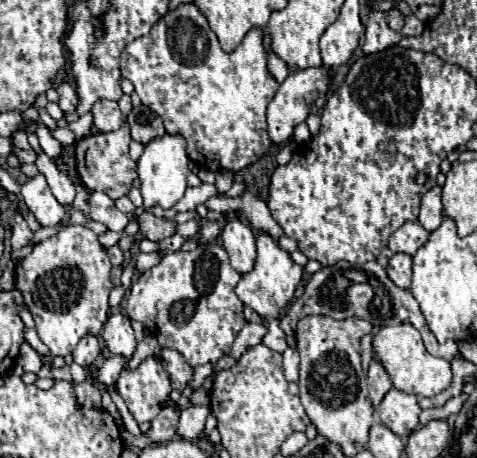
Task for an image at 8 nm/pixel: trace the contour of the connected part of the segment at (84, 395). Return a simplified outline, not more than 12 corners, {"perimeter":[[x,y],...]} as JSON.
{"perimeter":[[84,381],[74,385],[80,405],[100,409],[102,399],[96,385]]}

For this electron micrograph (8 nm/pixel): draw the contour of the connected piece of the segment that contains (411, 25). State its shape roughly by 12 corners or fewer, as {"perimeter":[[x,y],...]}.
{"perimeter":[[414,15],[406,17],[402,35],[420,35],[424,23]]}

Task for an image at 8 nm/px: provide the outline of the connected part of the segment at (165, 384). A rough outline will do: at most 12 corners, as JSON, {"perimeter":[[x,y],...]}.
{"perimeter":[[158,357],[122,369],[116,391],[138,423],[170,401]]}

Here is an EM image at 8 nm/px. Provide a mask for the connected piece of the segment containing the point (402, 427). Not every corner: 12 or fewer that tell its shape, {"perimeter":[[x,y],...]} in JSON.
{"perimeter":[[390,389],[378,405],[378,421],[396,435],[418,425],[416,395]]}

